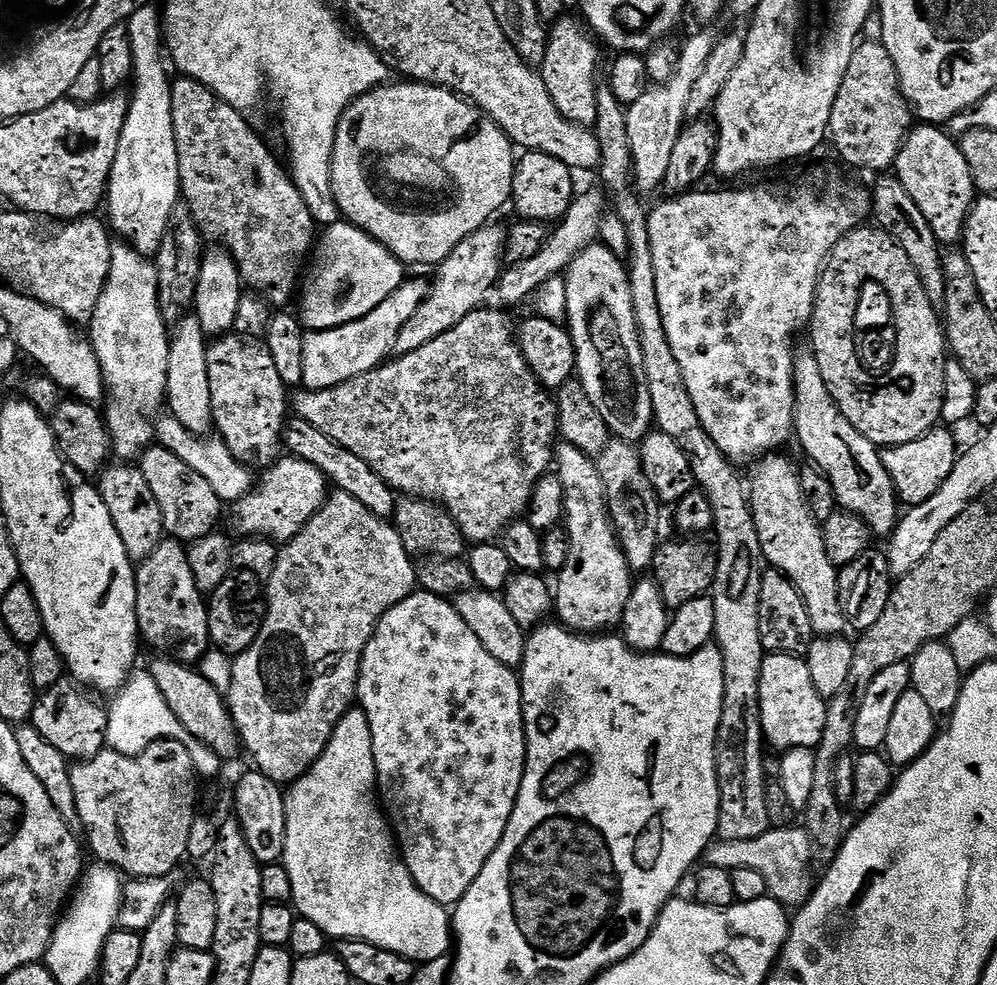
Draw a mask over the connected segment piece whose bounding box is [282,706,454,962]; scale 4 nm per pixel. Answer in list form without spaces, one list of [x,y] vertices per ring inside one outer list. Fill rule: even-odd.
[[[359,706],[349,708],[348,713],[338,722],[326,750],[314,762],[312,769],[302,778],[298,778],[287,789],[284,805],[286,806],[286,846],[284,847],[284,868],[290,874],[290,890],[292,891],[292,904],[295,911],[303,919],[314,922],[324,931],[325,936],[342,940],[361,940],[370,942],[382,950],[390,950],[394,954],[404,956],[413,962],[427,962],[430,960],[443,960],[449,955],[454,944],[454,933],[450,923],[450,912],[445,905],[434,902],[414,882],[410,870],[404,864],[396,837],[388,823],[387,815],[378,803],[378,789],[376,787],[376,767],[374,766],[374,746],[370,738],[370,722]]]

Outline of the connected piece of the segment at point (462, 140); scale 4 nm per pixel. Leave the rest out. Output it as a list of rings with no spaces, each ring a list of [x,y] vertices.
[[[419,82],[392,83],[385,83],[379,88],[373,88],[364,96],[359,96],[342,114],[332,151],[332,196],[340,207],[341,217],[347,223],[361,228],[365,234],[372,236],[382,246],[386,246],[386,250],[393,252],[406,266],[412,264],[439,266],[463,239],[487,225],[493,219],[491,216],[504,203],[507,205],[511,201],[512,176],[516,173],[517,161],[517,157],[512,156],[514,145],[508,139],[508,135],[481,108],[477,108],[471,100],[456,95],[449,88],[439,88],[437,84]]]

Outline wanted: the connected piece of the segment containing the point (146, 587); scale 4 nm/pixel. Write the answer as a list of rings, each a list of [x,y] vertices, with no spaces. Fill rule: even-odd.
[[[161,540],[150,558],[136,568],[136,613],[143,643],[157,648],[161,657],[196,666],[210,651],[208,606],[205,593],[198,590],[190,570],[188,549],[181,541]]]

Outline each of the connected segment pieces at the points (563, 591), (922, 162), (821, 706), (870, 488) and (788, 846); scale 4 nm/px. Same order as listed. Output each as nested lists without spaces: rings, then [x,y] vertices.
[[[564,442],[555,449],[554,472],[562,482],[562,527],[568,534],[570,544],[566,566],[562,566],[555,577],[556,584],[554,580],[554,616],[572,632],[604,634],[620,624],[632,593],[634,574],[622,554],[620,543],[616,541],[616,531],[608,516],[608,503],[604,500],[604,487],[595,459]]]
[[[921,123],[913,127],[904,140],[894,165],[894,175],[906,186],[906,194],[914,198],[926,222],[930,222],[936,241],[941,246],[959,245],[968,215],[978,199],[976,183],[959,143],[943,127]]]
[[[781,652],[765,655],[760,679],[760,725],[769,745],[781,753],[792,748],[815,749],[828,721],[826,701],[814,690],[810,666],[803,656],[787,656]]]
[[[800,354],[794,366],[794,390],[796,391],[795,439],[800,439],[811,463],[830,482],[836,495],[836,503],[845,512],[852,512],[866,522],[873,537],[891,537],[902,515],[896,487],[880,457],[881,449],[870,442],[838,410],[838,402],[826,390],[822,370],[811,354]]]
[[[800,826],[786,828],[769,827],[766,834],[758,834],[758,838],[745,840],[717,839],[708,845],[706,863],[718,866],[727,872],[739,868],[758,870],[768,887],[768,896],[780,901],[785,906],[799,906],[805,904],[814,889],[814,876],[812,880],[812,856],[814,849],[808,838],[808,833]]]

